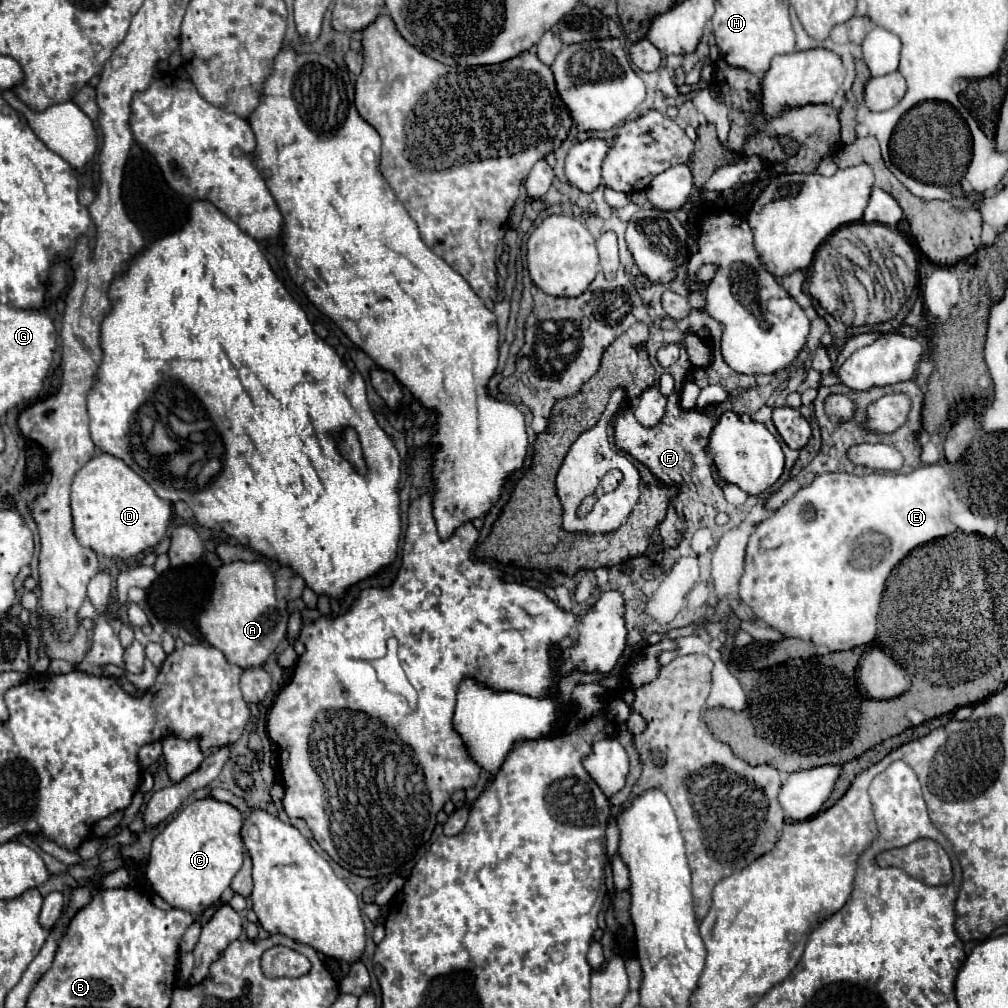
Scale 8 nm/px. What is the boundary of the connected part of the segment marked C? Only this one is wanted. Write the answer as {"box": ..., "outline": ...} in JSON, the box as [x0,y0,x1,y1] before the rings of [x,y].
{"box":[145,796,245,916],"outline":[[[207,796],[187,804],[153,840],[145,870],[153,890],[179,910],[193,916],[203,914],[215,900],[221,898],[243,864],[245,844],[241,828],[243,814],[227,802]]]}

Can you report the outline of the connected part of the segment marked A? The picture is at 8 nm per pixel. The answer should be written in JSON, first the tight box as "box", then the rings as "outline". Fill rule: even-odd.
{"box":[199,562,287,668],"outline":[[[231,562],[223,564],[215,574],[215,590],[207,608],[199,614],[199,628],[205,640],[219,648],[227,660],[237,662],[241,668],[259,668],[287,634],[287,620],[287,602],[275,598],[275,580],[269,568],[263,562]]]}

